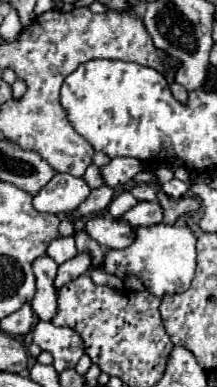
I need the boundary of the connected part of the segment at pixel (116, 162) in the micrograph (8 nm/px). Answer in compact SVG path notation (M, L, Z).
M126 156L126 158L114 158L108 166L102 168L102 178L108 186L118 188L128 184L138 172L142 172L146 168L146 164L138 158Z

